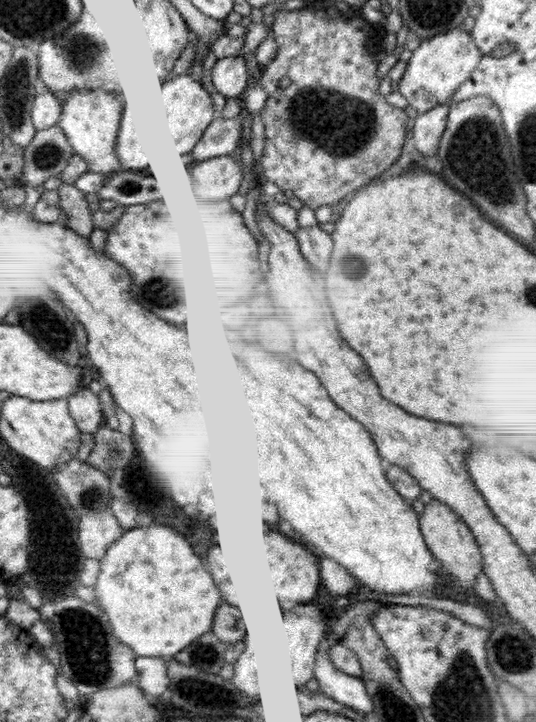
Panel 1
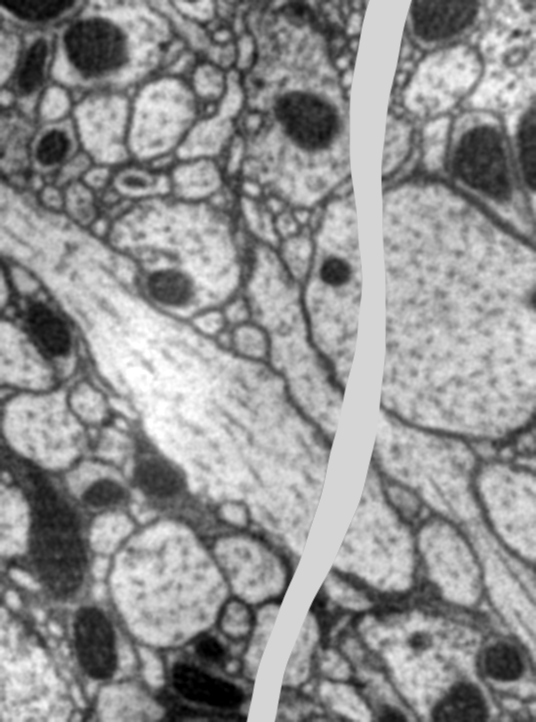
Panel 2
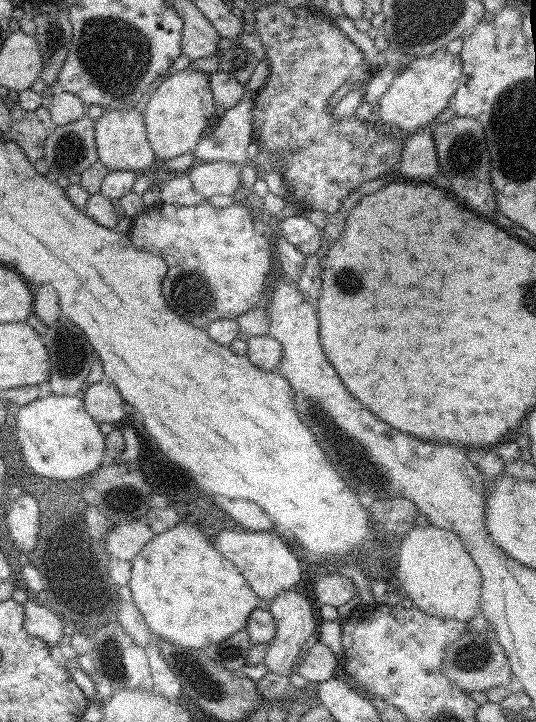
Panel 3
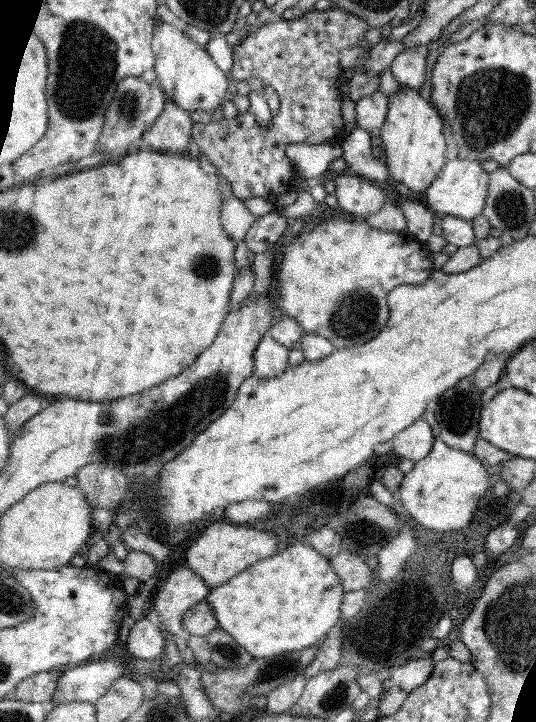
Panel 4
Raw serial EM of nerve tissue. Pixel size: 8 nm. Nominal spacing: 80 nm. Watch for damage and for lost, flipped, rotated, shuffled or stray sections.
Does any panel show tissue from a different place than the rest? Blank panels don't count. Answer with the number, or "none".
none

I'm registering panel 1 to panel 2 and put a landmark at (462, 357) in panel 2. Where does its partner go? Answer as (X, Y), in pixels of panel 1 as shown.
(462, 352)

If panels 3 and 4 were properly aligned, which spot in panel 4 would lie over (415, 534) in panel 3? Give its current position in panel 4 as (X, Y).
(81, 491)

